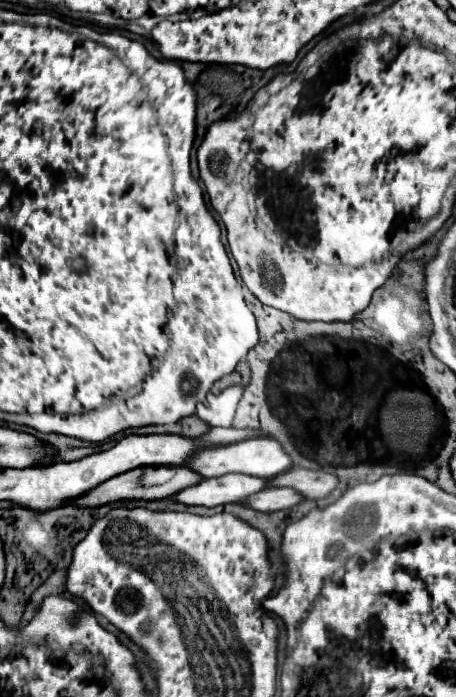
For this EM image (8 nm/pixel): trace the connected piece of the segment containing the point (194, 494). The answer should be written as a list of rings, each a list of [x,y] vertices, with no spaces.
[[[222,475],[214,479],[202,479],[200,483],[182,489],[172,495],[176,503],[198,505],[198,507],[216,507],[224,503],[236,503],[244,497],[258,493],[266,487],[266,479],[250,475]]]

